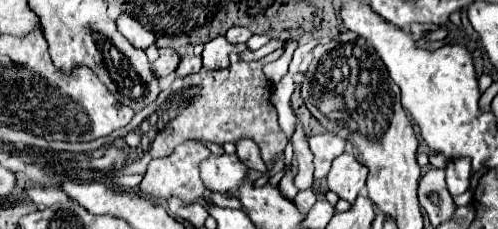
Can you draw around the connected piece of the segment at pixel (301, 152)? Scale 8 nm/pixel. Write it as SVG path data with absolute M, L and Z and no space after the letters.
M297 123L295 133L291 137L295 159L297 159L297 175L295 175L295 187L297 189L311 189L313 185L313 155L307 147L307 139L303 135L303 127Z

